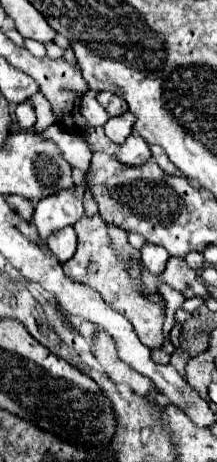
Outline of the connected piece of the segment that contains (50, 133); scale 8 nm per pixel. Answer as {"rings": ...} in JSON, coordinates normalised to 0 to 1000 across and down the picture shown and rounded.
{"rings":[[[240,271],[230,279],[212,275],[203,284],[166,284],[175,297],[194,301],[230,301],[267,314],[267,323],[286,327],[295,344],[323,348],[332,361],[369,366],[378,374],[396,374],[406,366],[406,344],[415,344],[415,323],[396,314],[396,305],[378,297],[350,297],[313,284],[295,284],[276,271]]]}

